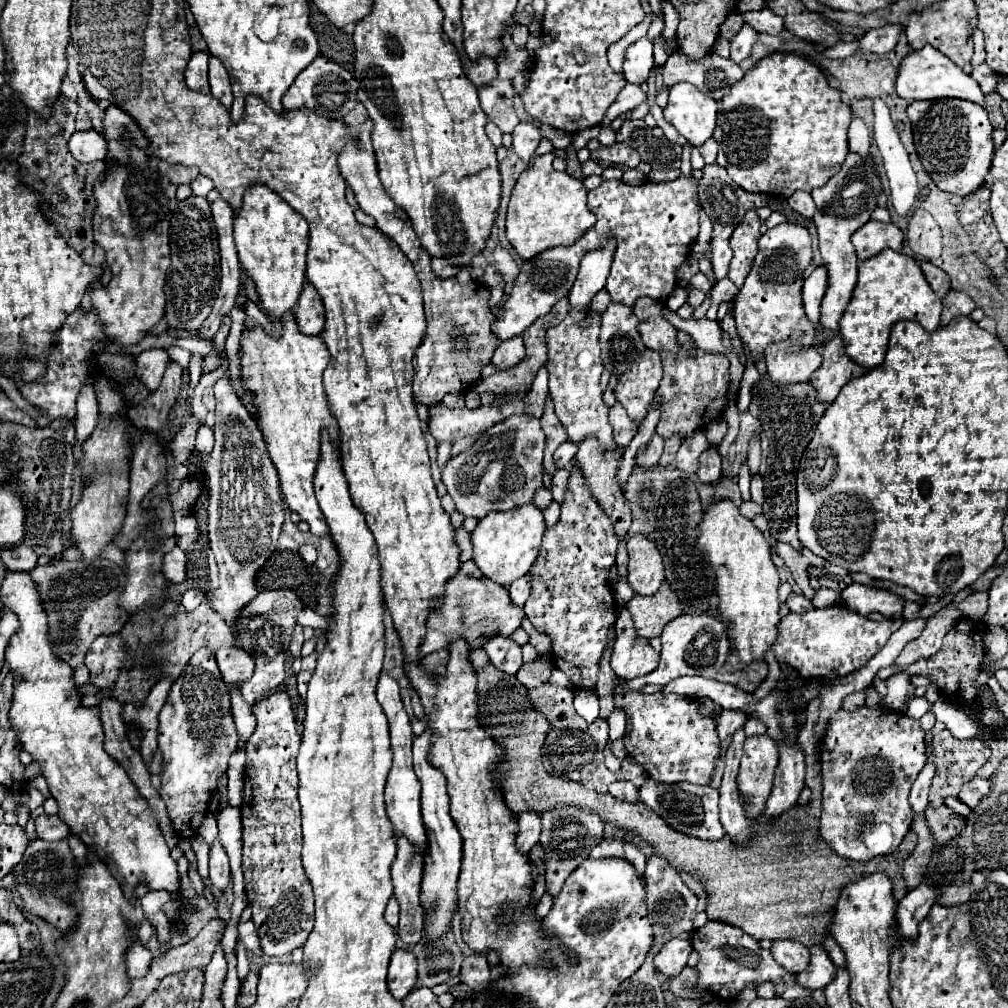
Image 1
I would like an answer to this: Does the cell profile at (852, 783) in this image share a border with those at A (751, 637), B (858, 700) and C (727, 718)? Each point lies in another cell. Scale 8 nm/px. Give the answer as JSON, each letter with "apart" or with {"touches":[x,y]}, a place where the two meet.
{"A":"apart","B":{"touches":[853,710]},"C":"apart"}

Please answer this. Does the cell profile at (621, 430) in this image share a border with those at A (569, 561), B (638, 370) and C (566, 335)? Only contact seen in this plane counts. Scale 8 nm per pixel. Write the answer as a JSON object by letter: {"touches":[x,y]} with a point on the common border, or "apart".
{"A":"apart","B":{"touches":[627,412]},"C":{"touches":[610,427]}}

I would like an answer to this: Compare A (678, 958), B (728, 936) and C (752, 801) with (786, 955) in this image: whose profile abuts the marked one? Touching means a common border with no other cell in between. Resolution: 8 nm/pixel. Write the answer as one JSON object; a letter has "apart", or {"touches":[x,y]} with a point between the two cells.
{"A":"apart","B":{"touches":[781,965]},"C":"apart"}

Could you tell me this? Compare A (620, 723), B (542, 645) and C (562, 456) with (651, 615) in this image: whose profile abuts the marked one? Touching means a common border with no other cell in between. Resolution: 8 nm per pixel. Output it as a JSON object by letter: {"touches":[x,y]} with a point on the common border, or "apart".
{"A":"apart","B":"apart","C":"apart"}

